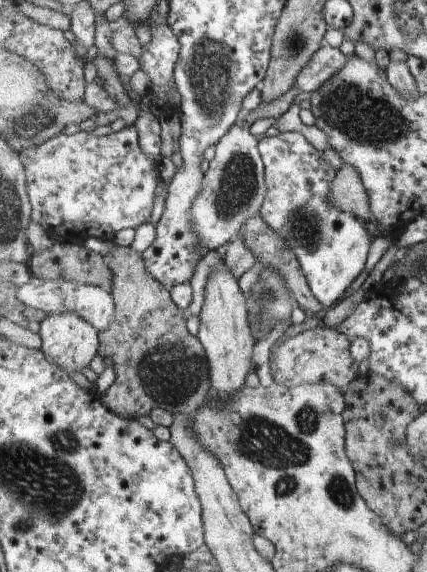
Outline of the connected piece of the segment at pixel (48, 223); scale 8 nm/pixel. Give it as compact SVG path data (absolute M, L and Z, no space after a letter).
M133 125L103 137L91 135L84 130L70 135L60 133L40 145L25 148L20 152L20 156L26 167L32 221L44 229L53 229L61 235L83 231L83 237L110 240L115 233L127 227L136 230L151 217L157 193L157 161L143 155L139 145L139 133Z

